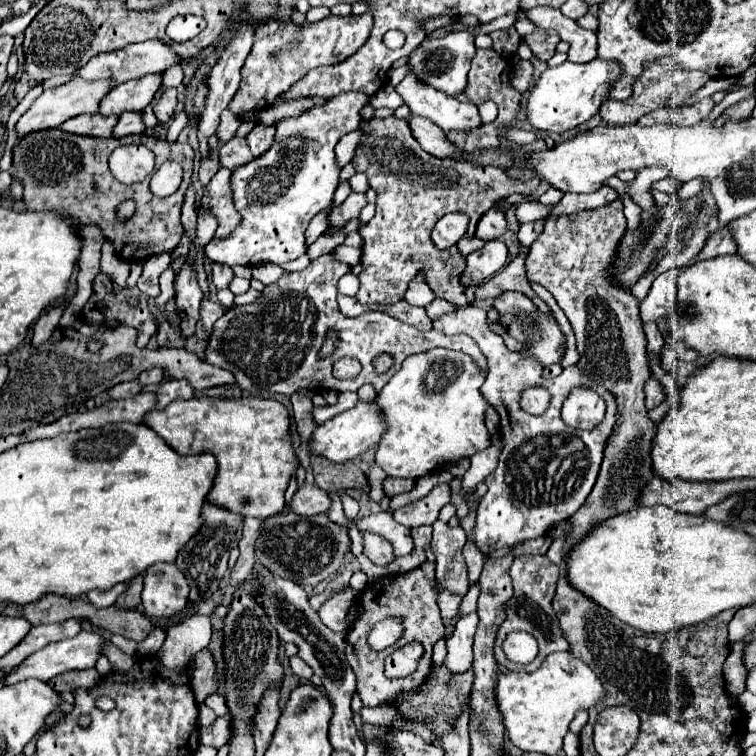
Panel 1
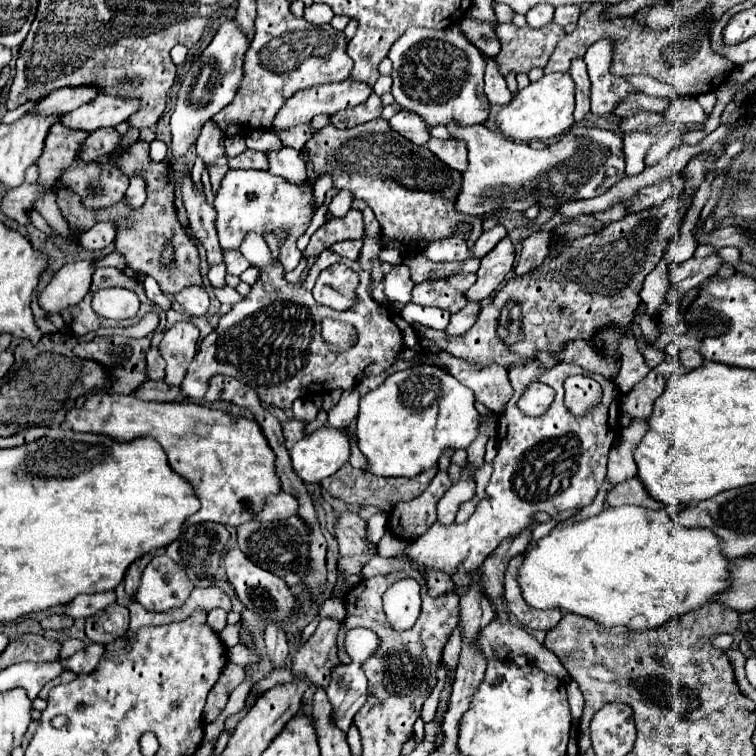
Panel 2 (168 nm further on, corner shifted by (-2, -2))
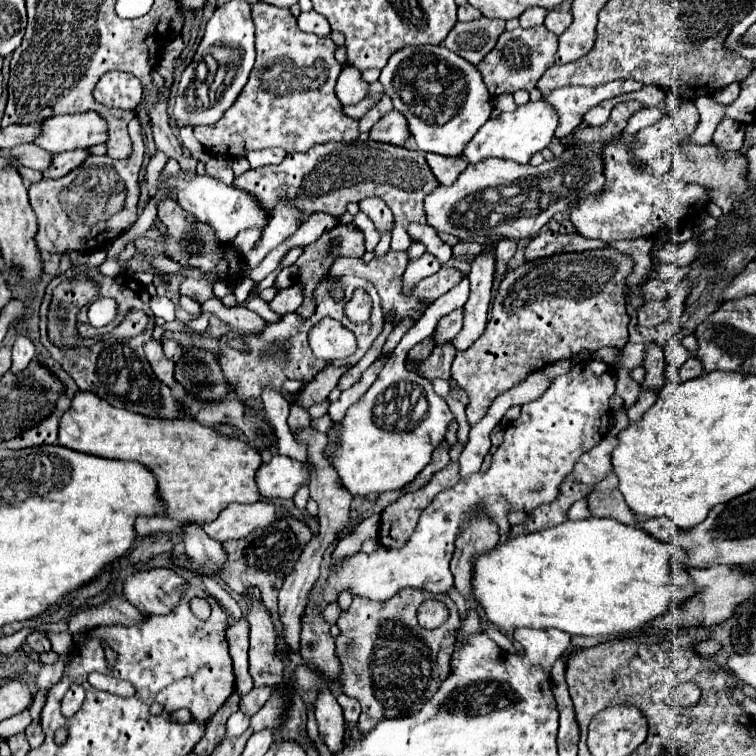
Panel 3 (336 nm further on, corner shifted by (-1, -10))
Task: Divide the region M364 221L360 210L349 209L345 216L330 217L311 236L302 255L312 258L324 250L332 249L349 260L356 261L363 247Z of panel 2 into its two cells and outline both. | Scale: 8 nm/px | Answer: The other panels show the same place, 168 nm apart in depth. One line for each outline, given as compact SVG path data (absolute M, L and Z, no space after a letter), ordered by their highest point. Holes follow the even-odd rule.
M349 209L345 216L330 217L311 236L307 248L302 255L312 258L321 254L324 250L332 249L336 242L345 240L362 239L364 236L364 221L360 210Z
M352 239L336 242L336 244L333 245L332 250L338 252L340 256L356 261L356 258L359 257L359 252L361 251L362 247L362 239Z

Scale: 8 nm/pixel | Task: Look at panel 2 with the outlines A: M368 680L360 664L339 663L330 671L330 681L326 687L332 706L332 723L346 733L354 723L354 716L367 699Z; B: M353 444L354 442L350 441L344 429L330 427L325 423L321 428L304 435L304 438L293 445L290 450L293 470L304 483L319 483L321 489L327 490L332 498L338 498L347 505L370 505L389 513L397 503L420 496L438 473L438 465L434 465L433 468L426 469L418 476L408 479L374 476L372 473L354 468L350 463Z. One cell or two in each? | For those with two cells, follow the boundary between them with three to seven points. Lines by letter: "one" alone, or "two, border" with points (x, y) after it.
A: one
B: two, border (349, 463), (346, 462), (331, 475), (325, 477), (320, 483)

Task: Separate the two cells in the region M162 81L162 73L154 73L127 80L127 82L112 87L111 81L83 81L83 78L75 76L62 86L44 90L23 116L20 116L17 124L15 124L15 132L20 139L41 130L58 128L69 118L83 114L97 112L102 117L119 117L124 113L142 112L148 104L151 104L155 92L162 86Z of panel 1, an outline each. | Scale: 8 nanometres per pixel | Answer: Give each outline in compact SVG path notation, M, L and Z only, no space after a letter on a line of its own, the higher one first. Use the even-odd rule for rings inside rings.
M154 73L118 84L100 99L97 113L102 117L119 117L124 113L142 112L151 104L162 81L162 73Z
M75 76L62 86L44 90L23 116L20 116L17 124L15 124L15 132L20 139L41 130L58 128L63 122L69 118L74 118L74 116L94 114L97 112L100 99L103 99L109 90L112 90L111 81L83 81L83 78Z

